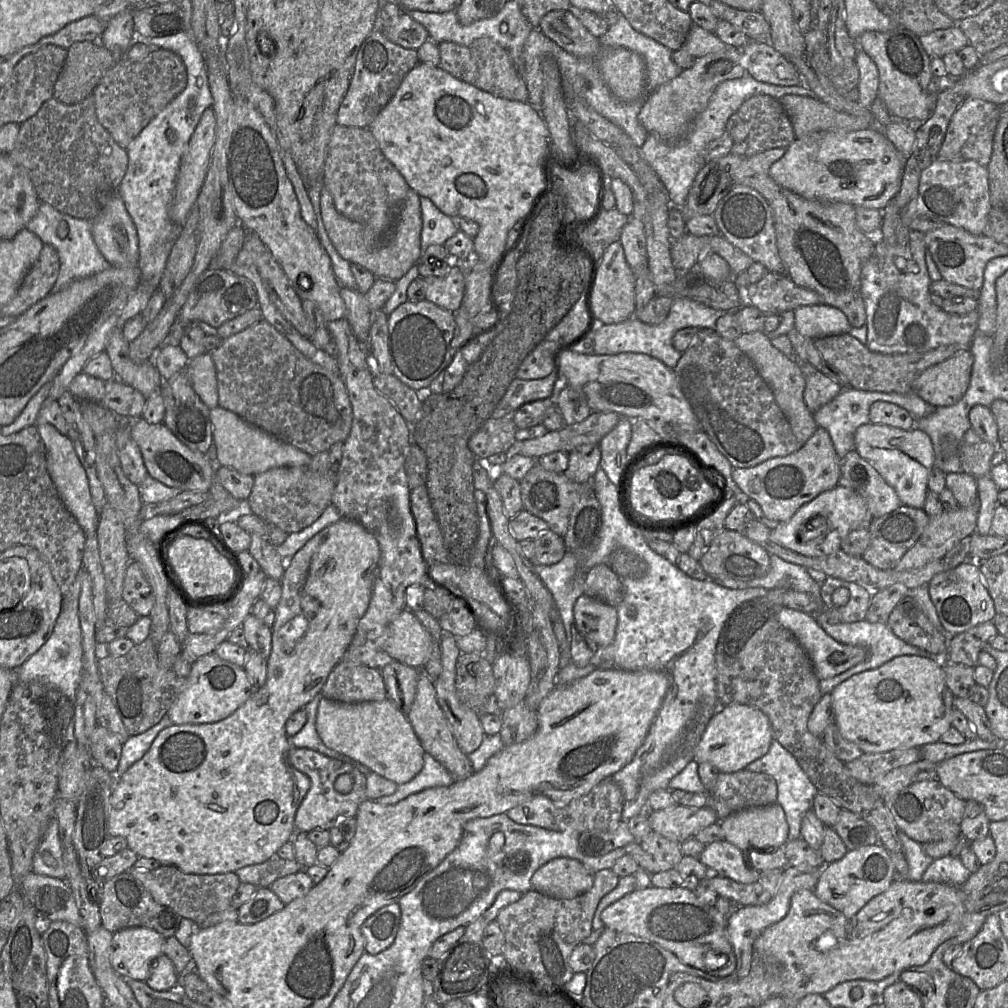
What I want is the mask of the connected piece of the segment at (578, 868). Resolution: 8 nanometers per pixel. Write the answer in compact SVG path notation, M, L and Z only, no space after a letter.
M558 857L542 865L531 878L531 889L558 899L575 898L588 891L595 872L579 860Z

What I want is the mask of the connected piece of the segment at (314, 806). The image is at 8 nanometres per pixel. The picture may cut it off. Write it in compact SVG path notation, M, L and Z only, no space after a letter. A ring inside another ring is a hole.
M292 748L290 763L310 781L309 789L295 814L296 832L306 834L313 830L330 830L342 818L355 817L359 805L368 799L365 794L366 776L349 763L343 763L307 748ZM343 774L350 774L353 778L353 788L347 794L340 794L334 789L335 780Z

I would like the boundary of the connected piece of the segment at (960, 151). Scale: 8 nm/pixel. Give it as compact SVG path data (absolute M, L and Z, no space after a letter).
M965 98L950 120L937 158L954 162L974 160L987 168L991 160L994 135L1001 115L1000 107L994 103L977 98Z

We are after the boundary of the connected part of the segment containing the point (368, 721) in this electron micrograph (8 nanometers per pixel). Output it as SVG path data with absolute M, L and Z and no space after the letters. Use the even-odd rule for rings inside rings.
M322 697L315 727L325 746L397 785L409 782L423 767L424 749L406 715L390 699L343 703Z

